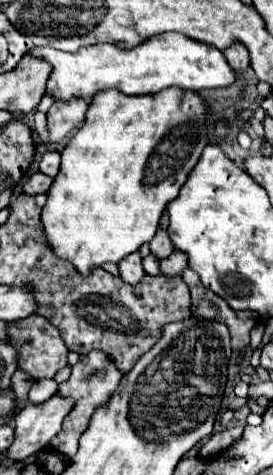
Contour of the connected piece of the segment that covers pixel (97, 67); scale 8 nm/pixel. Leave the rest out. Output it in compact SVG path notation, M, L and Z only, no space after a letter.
M157 34L135 48L121 48L117 44L93 44L83 46L79 52L61 52L51 46L41 46L33 48L29 56L47 60L53 66L47 78L45 94L55 102L69 102L73 98L91 102L97 92L107 88L117 88L129 96L145 96L169 86L179 86L185 90L223 88L235 80L235 72L227 64L221 50L193 42L183 34Z

